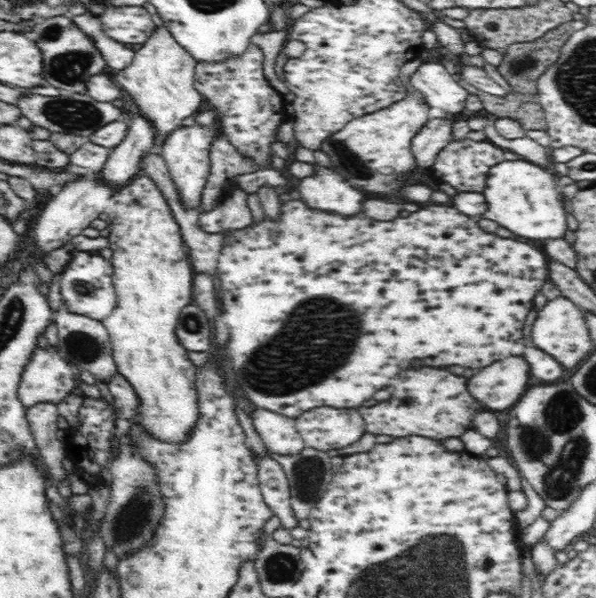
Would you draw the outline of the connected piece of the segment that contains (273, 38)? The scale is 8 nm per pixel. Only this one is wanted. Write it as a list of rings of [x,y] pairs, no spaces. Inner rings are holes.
[[[276,31],[257,33],[252,36],[250,44],[257,45],[264,54],[263,73],[267,83],[282,95],[285,102],[291,102],[295,95],[287,88],[275,73],[275,60],[277,54],[284,48],[285,42],[289,39],[289,31]]]

